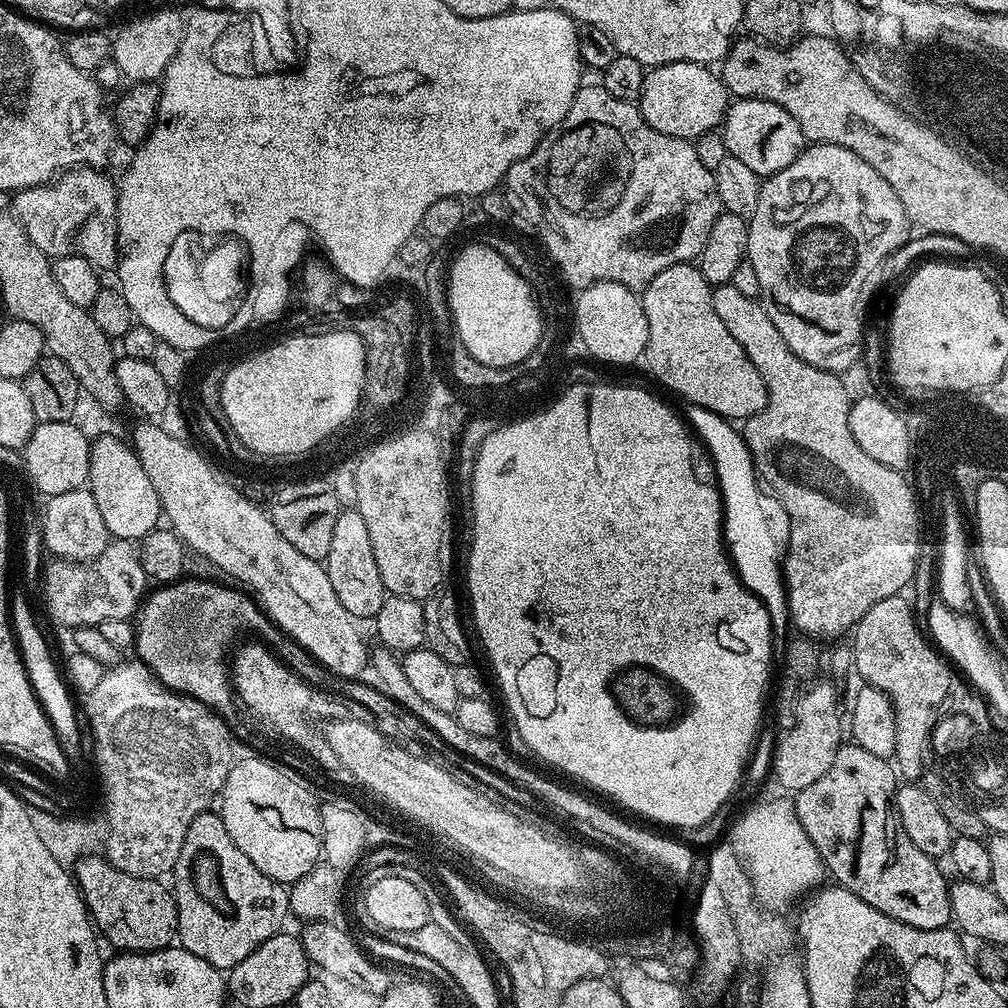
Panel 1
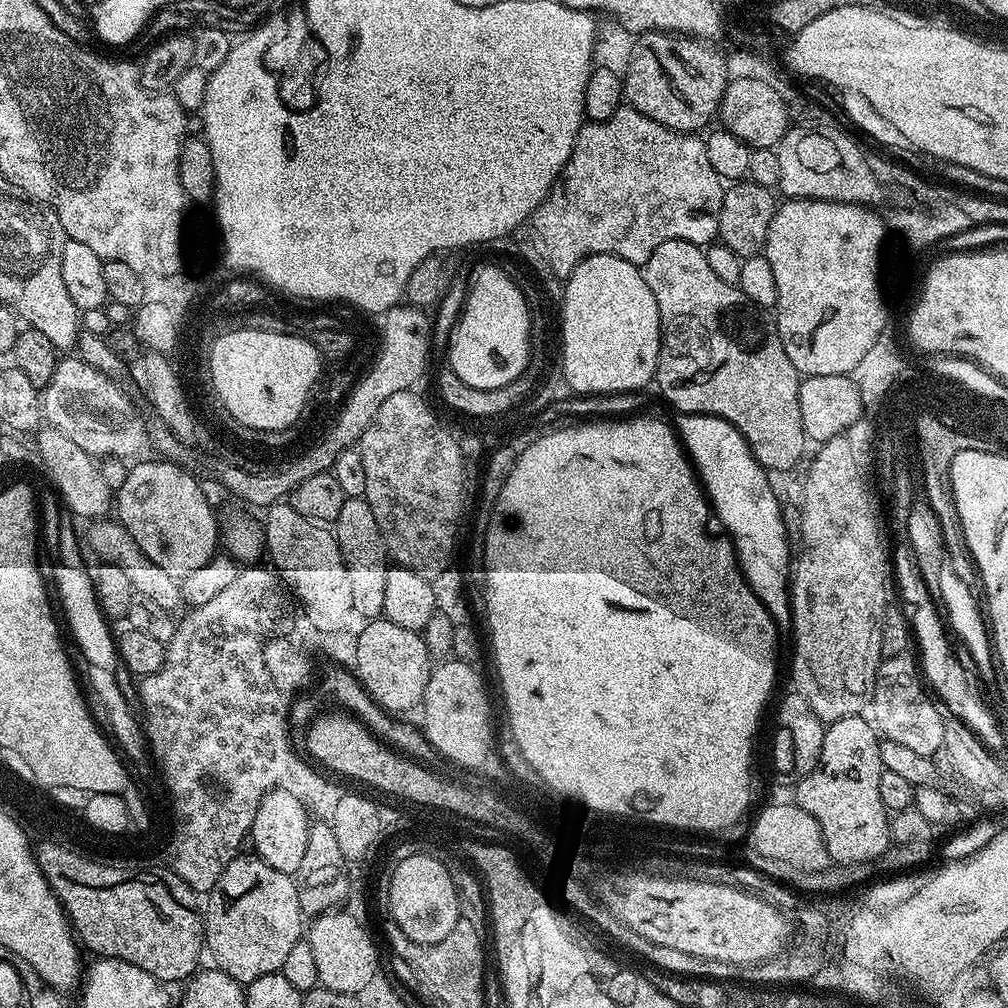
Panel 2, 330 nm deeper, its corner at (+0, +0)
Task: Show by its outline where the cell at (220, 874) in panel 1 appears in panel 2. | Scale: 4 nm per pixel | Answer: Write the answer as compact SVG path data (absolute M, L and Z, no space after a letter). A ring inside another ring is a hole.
M237 854L230 861L207 893L204 943L207 955L212 955L211 963L247 986L262 974L283 969L291 948L302 938L306 917L300 910L295 879L287 872L274 870L255 854L244 855Z

